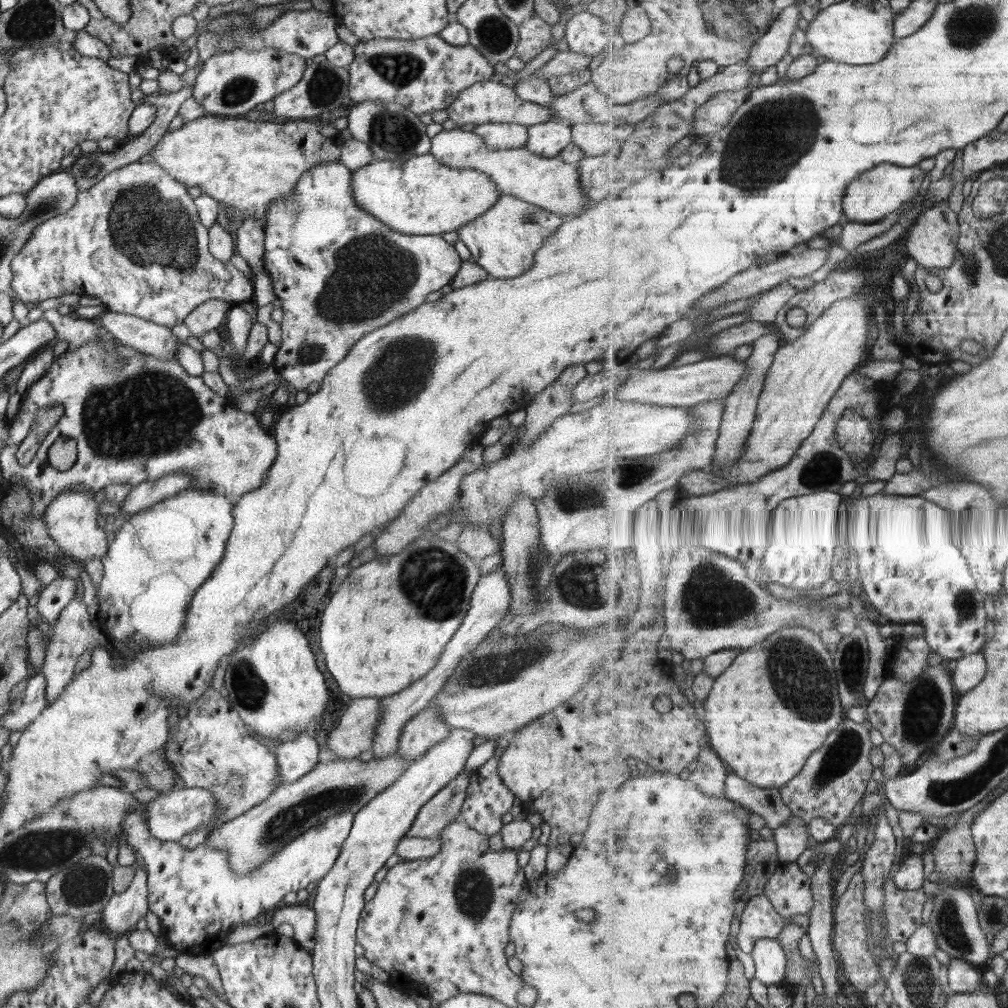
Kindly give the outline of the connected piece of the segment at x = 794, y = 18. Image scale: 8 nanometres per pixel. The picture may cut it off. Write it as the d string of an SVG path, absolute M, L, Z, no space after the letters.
M799 5L789 6L771 26L768 34L762 36L752 47L747 63L755 68L755 72L765 73L787 57L791 52L793 38L799 29L800 18L802 18L802 8Z

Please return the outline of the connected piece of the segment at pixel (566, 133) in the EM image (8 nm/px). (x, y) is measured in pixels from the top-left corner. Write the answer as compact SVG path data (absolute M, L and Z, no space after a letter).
M556 118L527 127L527 133L528 133L526 144L527 149L529 151L532 151L534 154L546 158L558 157L560 151L567 144L573 142L571 133L571 124Z

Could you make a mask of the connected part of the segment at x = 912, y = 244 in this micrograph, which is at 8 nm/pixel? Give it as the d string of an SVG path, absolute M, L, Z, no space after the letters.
M940 201L936 207L932 207L920 215L918 222L907 234L906 245L909 254L916 257L921 264L925 264L927 267L948 268L954 266L958 258L962 233L958 211L954 210L949 201Z

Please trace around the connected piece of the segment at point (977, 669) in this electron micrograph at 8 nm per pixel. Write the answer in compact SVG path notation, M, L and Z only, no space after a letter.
M976 653L958 660L955 681L959 690L969 693L980 686L991 670L987 654Z

